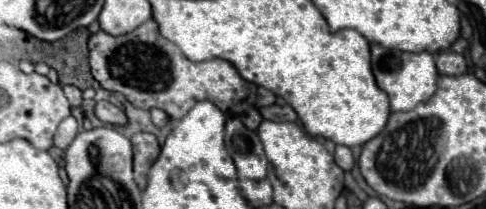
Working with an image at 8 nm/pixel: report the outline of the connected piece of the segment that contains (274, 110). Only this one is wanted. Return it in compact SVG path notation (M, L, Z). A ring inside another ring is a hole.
M269 105L259 109L259 113L269 121L297 121L297 113L289 105Z

